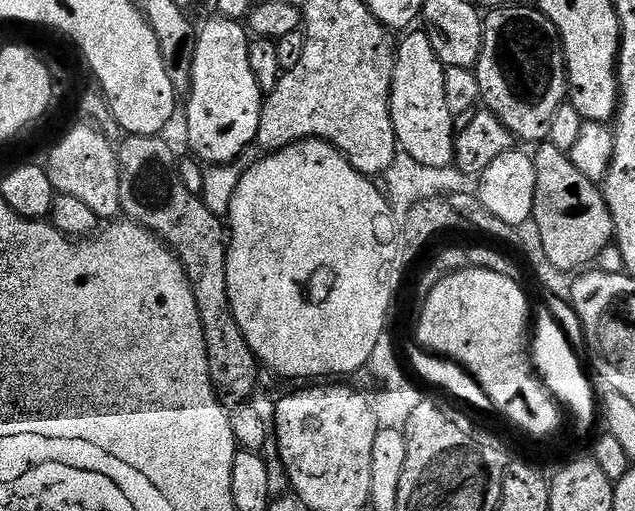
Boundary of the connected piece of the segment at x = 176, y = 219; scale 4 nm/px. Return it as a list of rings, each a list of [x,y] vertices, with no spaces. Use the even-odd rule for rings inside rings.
[[[160,135],[129,136],[117,152],[121,212],[134,224],[148,228],[170,248],[181,261],[195,294],[195,306],[203,322],[203,334],[209,359],[209,373],[217,401],[226,409],[248,405],[257,388],[257,355],[247,346],[239,322],[231,310],[227,294],[227,224],[205,205],[198,193],[183,186],[179,156],[169,149]]]

